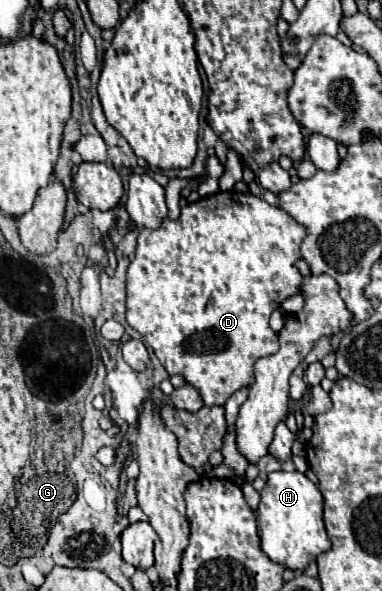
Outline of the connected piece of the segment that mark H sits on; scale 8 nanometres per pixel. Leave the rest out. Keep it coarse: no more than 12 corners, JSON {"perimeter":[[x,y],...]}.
{"perimeter":[[271,472],[257,508],[261,550],[303,572],[331,548],[323,496]]}

